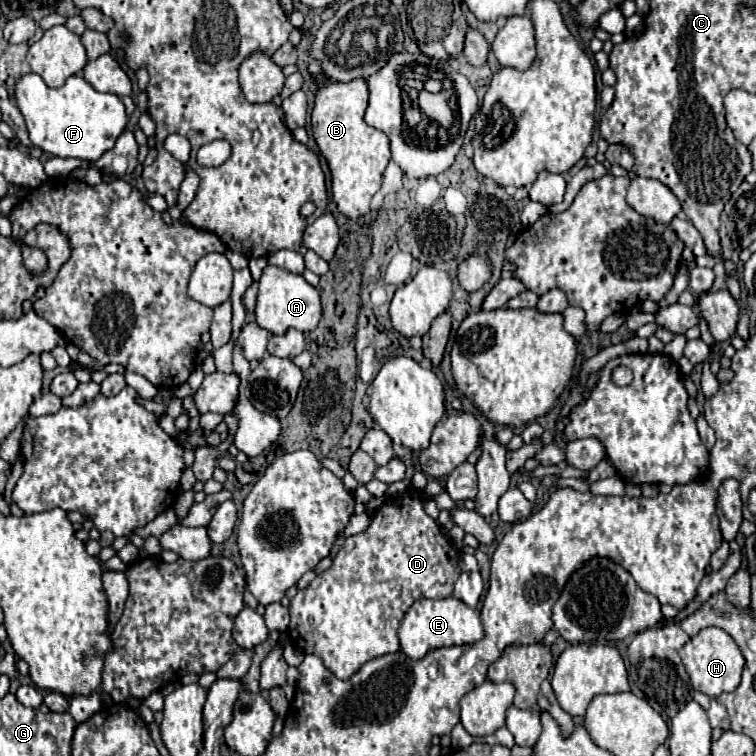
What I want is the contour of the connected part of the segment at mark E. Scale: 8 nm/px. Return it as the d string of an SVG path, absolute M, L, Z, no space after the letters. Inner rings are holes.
M448 596L448 598L438 598L438 600L428 600L428 598L418 598L406 616L400 622L398 628L398 638L400 638L400 650L408 658L422 658L428 650L442 648L442 646L462 646L462 644L474 644L482 640L484 628L480 622L480 616L474 608L464 604L462 600Z

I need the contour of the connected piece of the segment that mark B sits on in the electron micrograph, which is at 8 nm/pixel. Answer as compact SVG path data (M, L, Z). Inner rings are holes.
M364 78L350 82L330 82L316 92L312 110L312 134L328 160L332 174L332 198L338 210L348 218L360 218L370 212L370 200L382 186L382 172L390 160L390 140L384 132L364 122L368 104L368 86Z

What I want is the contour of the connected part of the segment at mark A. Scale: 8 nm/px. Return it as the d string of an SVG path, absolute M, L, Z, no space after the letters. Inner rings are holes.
M268 264L268 268L264 268L258 284L260 284L260 290L258 290L258 300L256 300L256 308L254 308L254 318L260 328L268 330L274 336L282 336L290 328L296 328L300 332L310 332L318 326L318 322L322 318L320 294L302 276L284 272L282 268Z

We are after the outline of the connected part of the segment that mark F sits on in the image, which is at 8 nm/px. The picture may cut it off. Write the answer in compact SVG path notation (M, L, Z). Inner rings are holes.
M26 74L16 84L16 102L26 120L30 142L58 158L96 162L104 152L114 148L128 124L120 98L116 94L96 92L82 76L70 76L62 88L48 88L38 74Z

